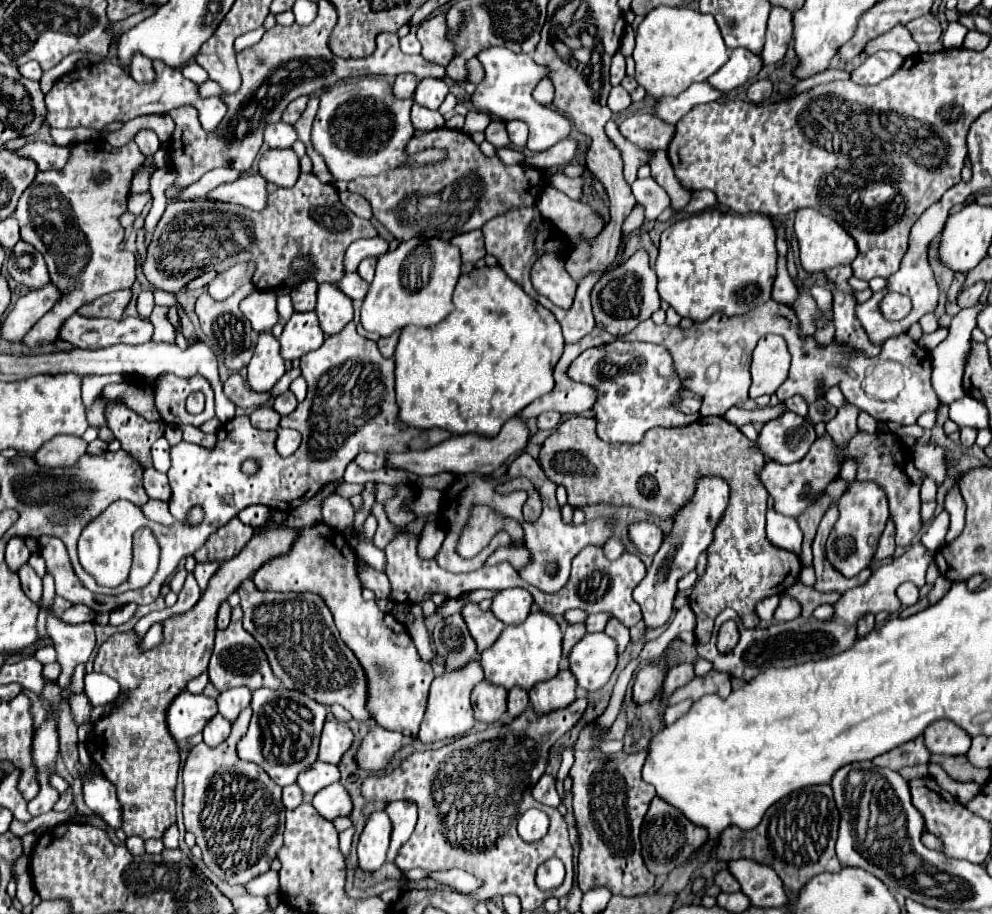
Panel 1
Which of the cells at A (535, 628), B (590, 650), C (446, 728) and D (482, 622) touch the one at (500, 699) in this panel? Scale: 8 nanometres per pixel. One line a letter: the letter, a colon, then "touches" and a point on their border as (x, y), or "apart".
A: touches (496, 683)
B: apart
C: touches (471, 703)
D: apart

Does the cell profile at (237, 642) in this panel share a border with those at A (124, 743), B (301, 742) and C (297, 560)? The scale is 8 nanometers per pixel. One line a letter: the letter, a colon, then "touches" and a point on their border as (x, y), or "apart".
A: touches (212, 650)
B: touches (267, 687)
C: apart

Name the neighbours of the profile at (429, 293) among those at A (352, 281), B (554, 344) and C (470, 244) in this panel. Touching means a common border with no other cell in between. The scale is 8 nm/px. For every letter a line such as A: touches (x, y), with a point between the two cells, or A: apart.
A: touches (366, 292)
B: touches (444, 318)
C: touches (458, 249)

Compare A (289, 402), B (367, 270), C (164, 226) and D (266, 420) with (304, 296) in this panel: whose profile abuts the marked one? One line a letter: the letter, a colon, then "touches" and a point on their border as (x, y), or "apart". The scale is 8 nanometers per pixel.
A: apart
B: apart
C: touches (312, 279)
D: apart

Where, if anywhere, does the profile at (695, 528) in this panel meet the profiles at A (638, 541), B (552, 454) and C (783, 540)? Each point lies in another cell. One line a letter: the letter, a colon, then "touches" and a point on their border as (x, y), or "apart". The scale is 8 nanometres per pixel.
A: touches (659, 547)
B: touches (694, 494)
C: apart

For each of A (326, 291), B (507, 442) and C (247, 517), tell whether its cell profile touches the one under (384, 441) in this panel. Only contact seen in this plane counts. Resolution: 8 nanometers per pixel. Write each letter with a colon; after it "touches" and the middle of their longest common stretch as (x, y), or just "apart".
A: touches (340, 330)
B: touches (419, 449)
C: touches (255, 503)

